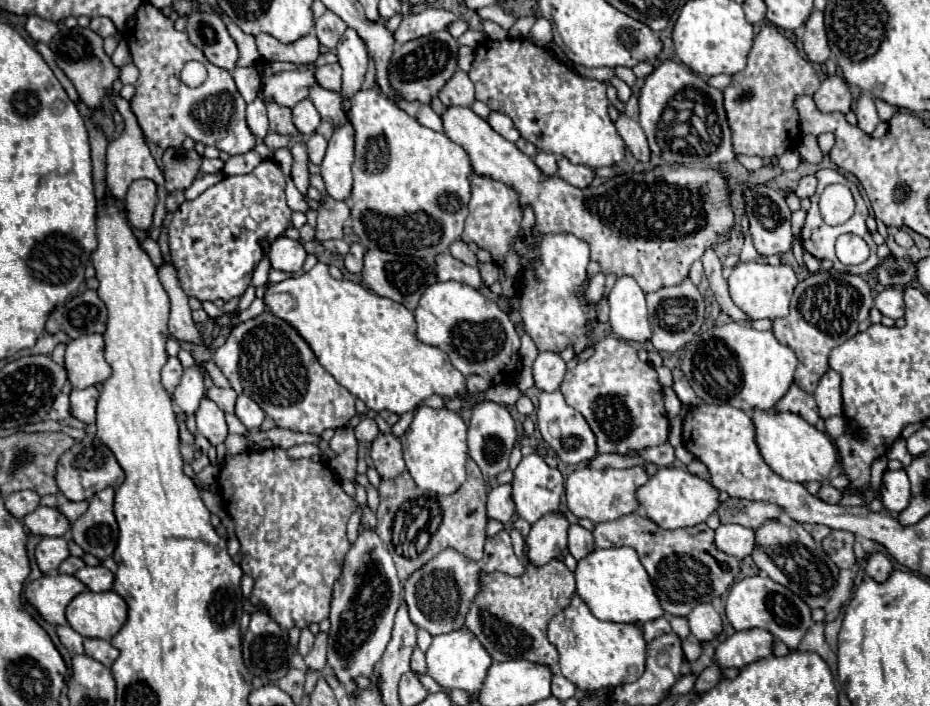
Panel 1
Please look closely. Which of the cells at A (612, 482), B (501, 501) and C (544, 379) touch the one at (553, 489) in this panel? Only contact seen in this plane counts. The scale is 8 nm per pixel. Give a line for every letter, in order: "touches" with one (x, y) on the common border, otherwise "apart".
A: touches (564, 484)
B: touches (513, 499)
C: apart

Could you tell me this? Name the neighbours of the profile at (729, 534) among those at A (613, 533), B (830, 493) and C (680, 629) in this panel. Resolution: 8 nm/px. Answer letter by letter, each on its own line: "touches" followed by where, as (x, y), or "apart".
A: touches (722, 551)
B: apart
C: apart

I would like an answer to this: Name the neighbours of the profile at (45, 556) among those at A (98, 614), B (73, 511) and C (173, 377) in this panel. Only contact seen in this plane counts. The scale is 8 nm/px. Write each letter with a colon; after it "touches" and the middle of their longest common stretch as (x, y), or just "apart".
A: apart
B: apart
C: apart

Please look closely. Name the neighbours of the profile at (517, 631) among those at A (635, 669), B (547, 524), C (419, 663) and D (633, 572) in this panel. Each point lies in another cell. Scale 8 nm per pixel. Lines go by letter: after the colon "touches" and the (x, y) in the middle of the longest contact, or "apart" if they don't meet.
A: touches (547, 628)
B: touches (542, 565)
C: apart
D: touches (574, 582)

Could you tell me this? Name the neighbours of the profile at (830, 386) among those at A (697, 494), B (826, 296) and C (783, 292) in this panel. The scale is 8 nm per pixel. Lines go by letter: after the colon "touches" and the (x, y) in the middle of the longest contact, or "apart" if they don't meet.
A: apart
B: touches (820, 379)
C: apart

